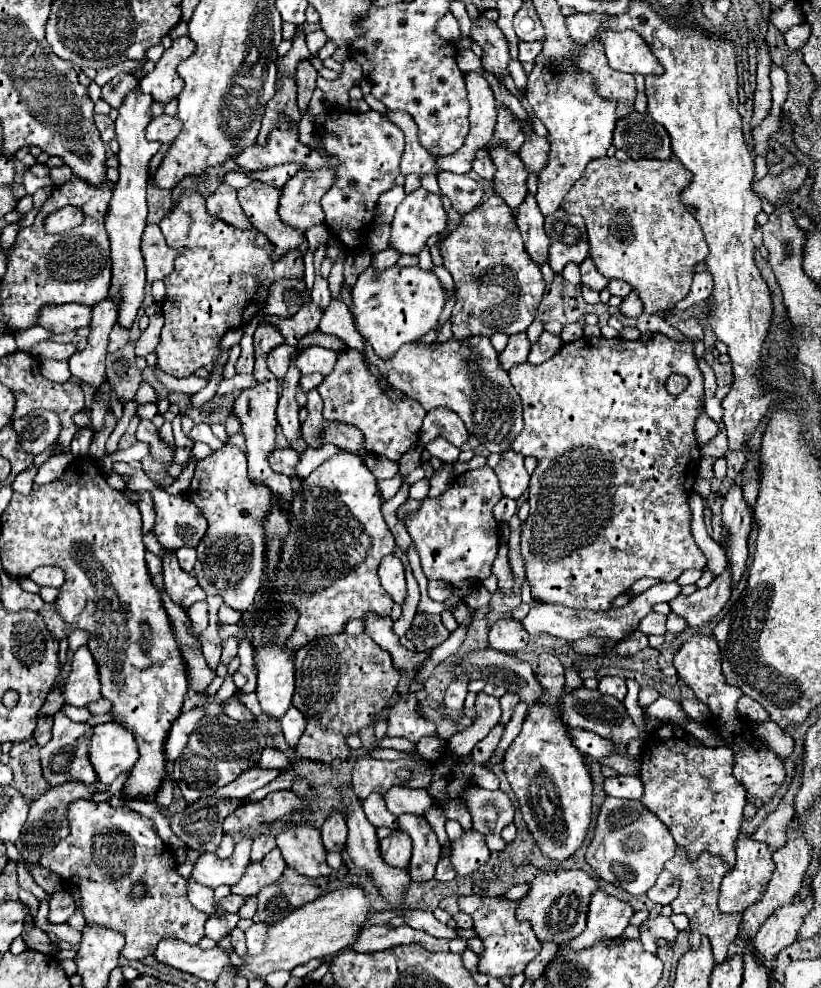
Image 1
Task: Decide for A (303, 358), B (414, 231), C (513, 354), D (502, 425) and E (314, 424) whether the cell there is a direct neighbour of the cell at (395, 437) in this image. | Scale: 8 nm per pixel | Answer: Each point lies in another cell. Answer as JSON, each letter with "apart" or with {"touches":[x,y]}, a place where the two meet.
{"A":{"touches":[334,366]},"B":"apart","C":"apart","D":{"touches":[416,402]},"E":{"touches":[339,421]}}

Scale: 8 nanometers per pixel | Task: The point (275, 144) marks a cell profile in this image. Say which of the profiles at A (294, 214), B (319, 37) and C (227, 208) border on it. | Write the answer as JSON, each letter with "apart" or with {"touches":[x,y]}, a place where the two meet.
{"A":{"touches":[315,168]},"B":"apart","C":"apart"}

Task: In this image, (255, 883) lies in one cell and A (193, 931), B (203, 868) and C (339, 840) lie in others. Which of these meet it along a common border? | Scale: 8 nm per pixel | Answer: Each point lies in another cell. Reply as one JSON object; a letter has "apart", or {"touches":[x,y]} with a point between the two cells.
{"A":"apart","B":{"touches":[241,876]},"C":"apart"}

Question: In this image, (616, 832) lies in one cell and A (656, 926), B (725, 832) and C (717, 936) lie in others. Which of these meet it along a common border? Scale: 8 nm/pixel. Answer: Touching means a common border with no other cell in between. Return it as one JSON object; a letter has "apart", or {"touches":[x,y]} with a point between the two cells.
{"A":"apart","B":{"touches":[660,822]},"C":{"touches":[671,858]}}

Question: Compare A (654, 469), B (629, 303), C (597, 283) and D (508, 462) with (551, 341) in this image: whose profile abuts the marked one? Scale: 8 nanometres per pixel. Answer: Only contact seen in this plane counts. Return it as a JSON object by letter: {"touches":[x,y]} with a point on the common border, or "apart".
{"A":{"touches":[546,359]},"B":"apart","C":"apart","D":"apart"}

